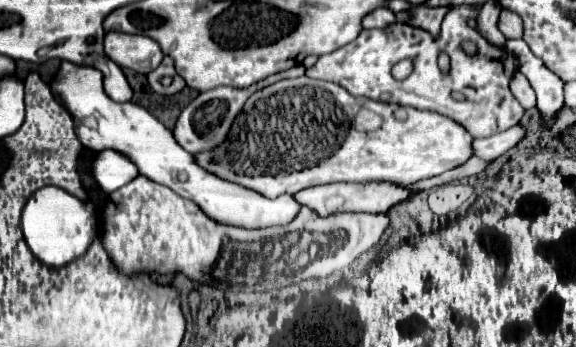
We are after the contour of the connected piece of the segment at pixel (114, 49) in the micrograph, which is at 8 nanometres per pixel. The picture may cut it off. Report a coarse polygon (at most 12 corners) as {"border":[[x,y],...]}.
{"border":[[122,32],[104,38],[106,56],[142,74],[164,58],[156,40]]}

